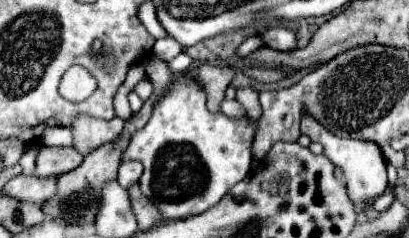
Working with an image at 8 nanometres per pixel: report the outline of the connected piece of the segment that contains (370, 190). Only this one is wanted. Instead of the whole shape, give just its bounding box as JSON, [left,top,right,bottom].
[301,112,387,210]

